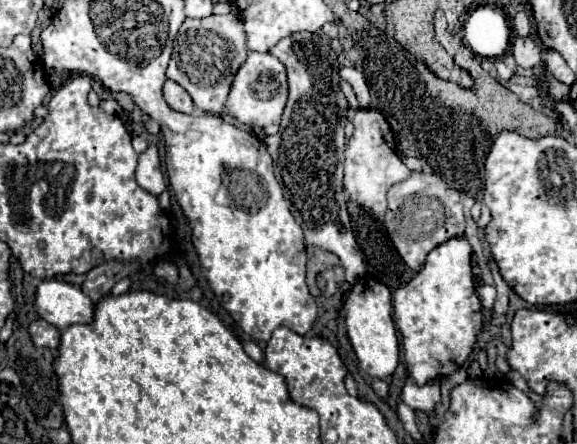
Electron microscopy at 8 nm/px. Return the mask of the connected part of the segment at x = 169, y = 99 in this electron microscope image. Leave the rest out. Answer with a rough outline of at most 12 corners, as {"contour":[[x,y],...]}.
{"contour":[[172,79],[164,83],[164,99],[180,113],[194,113],[188,91]]}

